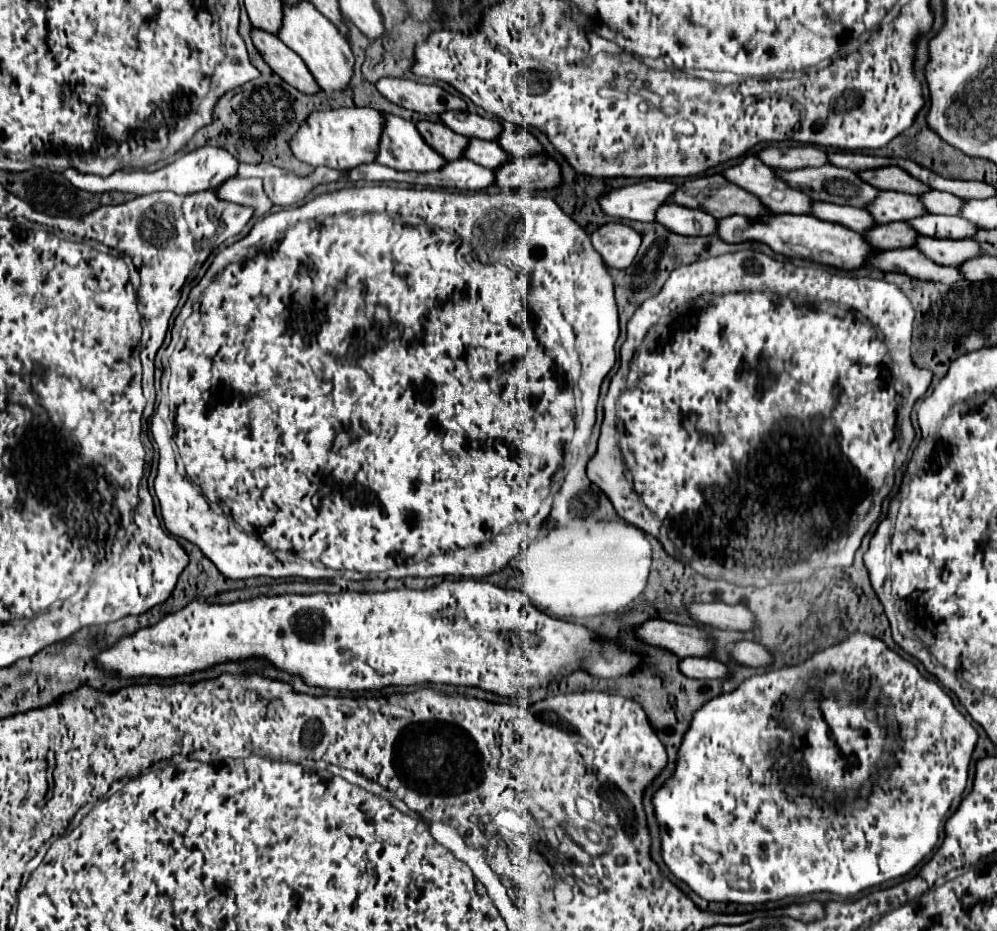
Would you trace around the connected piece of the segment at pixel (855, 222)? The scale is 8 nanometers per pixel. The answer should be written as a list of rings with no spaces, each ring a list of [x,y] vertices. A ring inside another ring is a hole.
[[[813,203],[813,215],[823,219],[823,221],[833,221],[843,227],[849,227],[853,231],[865,233],[865,229],[873,229],[877,225],[873,221],[873,215],[865,209],[857,207],[843,207],[843,205],[833,205],[833,203]]]

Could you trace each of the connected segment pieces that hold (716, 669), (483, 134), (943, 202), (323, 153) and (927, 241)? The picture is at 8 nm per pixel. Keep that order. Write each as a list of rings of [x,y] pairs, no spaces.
[[[687,657],[681,659],[681,673],[693,679],[727,679],[729,669],[727,665],[719,663],[711,657]]]
[[[447,111],[441,115],[441,121],[453,129],[459,135],[465,135],[469,139],[485,139],[485,141],[495,141],[503,127],[495,119],[485,119],[479,117],[477,113],[467,113],[467,111]]]
[[[929,191],[929,193],[921,195],[919,199],[927,207],[927,211],[935,213],[935,215],[959,215],[961,205],[965,205],[963,199],[953,197],[951,193],[943,193],[943,191]]]
[[[341,107],[331,111],[315,111],[301,125],[299,133],[291,141],[293,155],[313,167],[325,165],[347,173],[357,165],[365,165],[377,159],[377,149],[381,141],[381,129],[385,127],[385,117],[369,107]]]
[[[919,237],[917,247],[921,253],[925,253],[929,259],[933,259],[939,265],[961,265],[961,261],[969,261],[969,257],[975,257],[981,253],[981,247],[971,239],[933,239],[933,237]]]

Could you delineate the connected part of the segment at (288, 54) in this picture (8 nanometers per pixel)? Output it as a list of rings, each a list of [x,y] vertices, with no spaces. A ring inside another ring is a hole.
[[[253,29],[251,37],[253,37],[253,43],[255,43],[257,51],[261,53],[263,61],[285,83],[289,83],[291,87],[299,89],[305,95],[317,95],[321,91],[319,85],[315,83],[313,75],[309,73],[309,69],[305,67],[303,59],[297,53],[293,53],[289,47],[285,47],[285,43],[279,37],[265,33],[261,29]]]

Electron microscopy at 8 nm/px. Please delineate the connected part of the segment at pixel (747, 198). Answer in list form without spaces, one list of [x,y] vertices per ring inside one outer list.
[[[723,175],[699,177],[683,183],[683,187],[673,195],[673,201],[711,213],[717,219],[729,215],[765,217],[765,213],[771,213],[759,197],[727,181]]]

